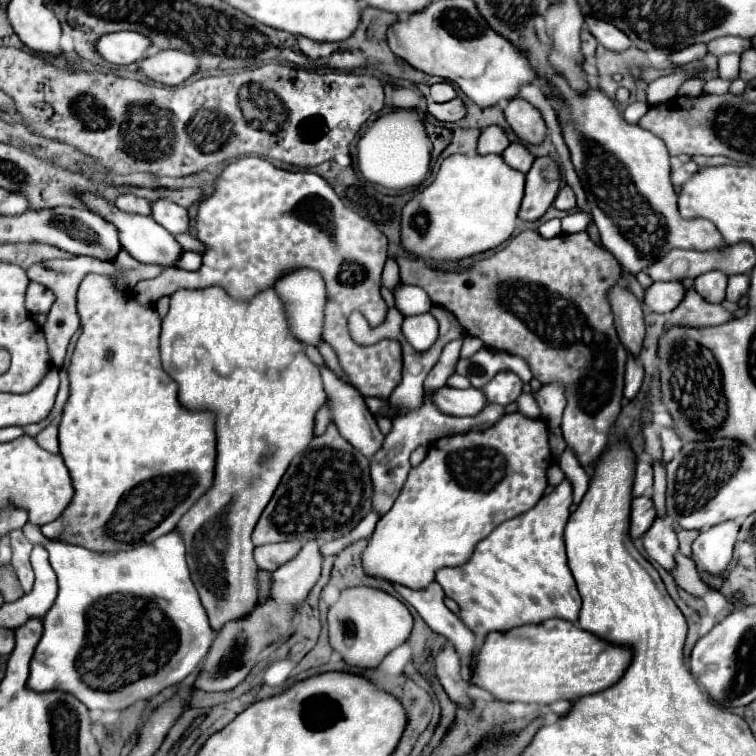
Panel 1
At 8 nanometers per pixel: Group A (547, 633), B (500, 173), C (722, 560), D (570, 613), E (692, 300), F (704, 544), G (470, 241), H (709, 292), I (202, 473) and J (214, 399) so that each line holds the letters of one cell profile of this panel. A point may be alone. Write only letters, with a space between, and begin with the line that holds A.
A
B G
C F
D
E
H
I
J

